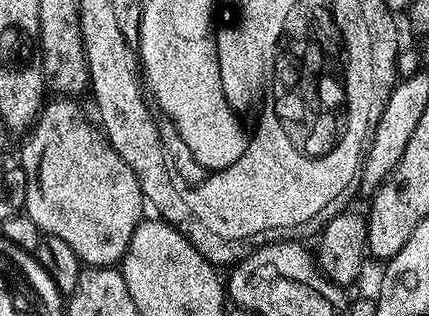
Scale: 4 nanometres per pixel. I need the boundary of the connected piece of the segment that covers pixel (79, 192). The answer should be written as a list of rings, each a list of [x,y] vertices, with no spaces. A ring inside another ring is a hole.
[[[59,95],[56,101],[48,100],[39,110],[35,124],[29,130],[27,142],[23,145],[21,160],[27,176],[27,207],[25,215],[37,223],[40,234],[57,235],[65,239],[69,247],[79,256],[84,266],[118,266],[127,254],[133,231],[144,220],[145,202],[143,192],[137,183],[137,175],[117,155],[117,151],[107,141],[107,135],[94,120],[87,118],[87,113],[71,95]]]

